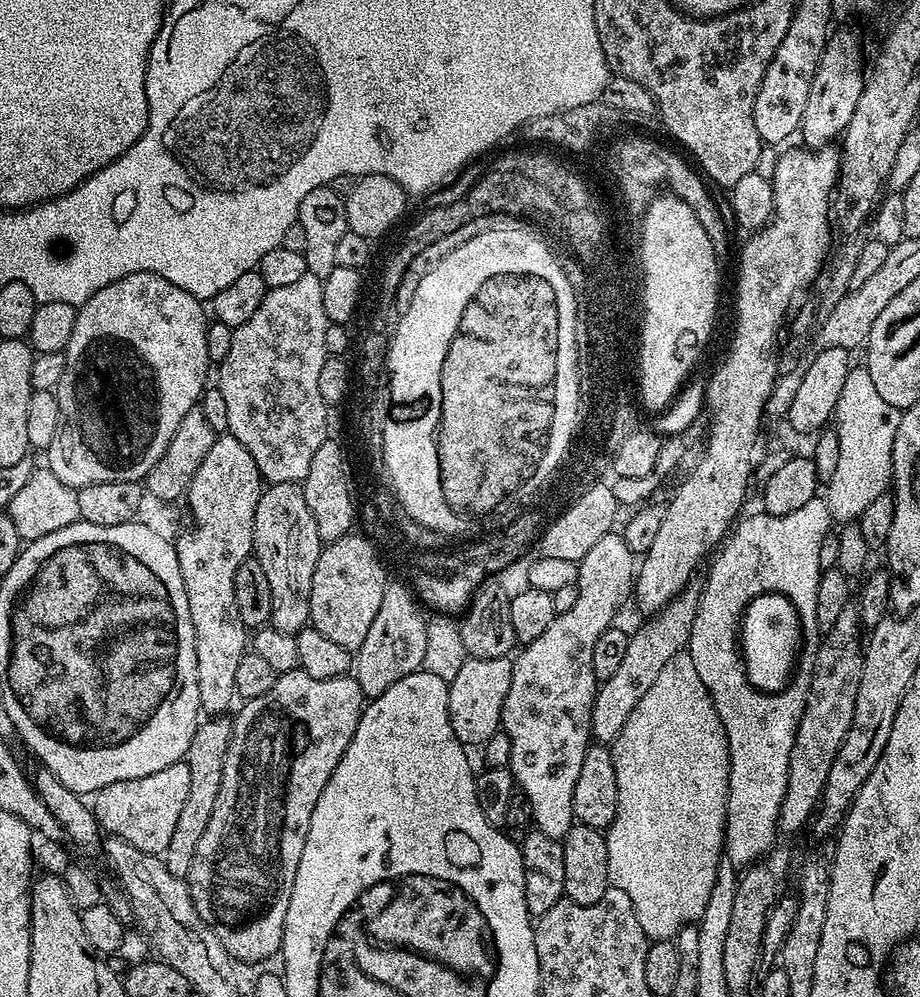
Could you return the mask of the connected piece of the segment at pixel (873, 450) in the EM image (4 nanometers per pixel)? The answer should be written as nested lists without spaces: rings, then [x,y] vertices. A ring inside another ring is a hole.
[[[852,366],[846,374],[846,384],[838,397],[834,413],[834,431],[838,438],[838,470],[826,486],[828,514],[833,521],[856,522],[860,515],[880,495],[889,491],[892,482],[892,451],[894,434],[898,434],[901,409],[878,395],[867,367]]]

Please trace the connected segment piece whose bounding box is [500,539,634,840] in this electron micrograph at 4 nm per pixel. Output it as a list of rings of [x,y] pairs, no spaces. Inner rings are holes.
[[[607,539],[599,540],[595,548],[591,552],[584,555],[582,561],[582,570],[577,574],[575,582],[578,590],[578,602],[574,602],[573,608],[565,612],[557,614],[554,622],[550,622],[550,626],[546,626],[546,630],[533,644],[525,644],[519,649],[518,655],[512,660],[512,677],[510,678],[510,690],[506,694],[506,702],[502,710],[502,718],[500,719],[502,731],[510,738],[510,758],[508,759],[508,767],[512,770],[512,778],[517,789],[524,791],[524,796],[528,799],[528,804],[532,807],[532,820],[535,827],[542,834],[546,834],[550,838],[560,840],[566,833],[572,829],[574,817],[572,813],[572,799],[574,798],[574,786],[578,781],[578,774],[581,773],[582,760],[586,757],[587,748],[590,741],[593,739],[592,734],[592,707],[594,706],[594,698],[598,691],[598,681],[594,674],[594,662],[592,655],[594,654],[594,646],[598,642],[598,638],[607,629],[613,627],[616,616],[616,611],[623,606],[624,603],[629,603],[630,597],[633,595],[633,580],[634,580],[634,553],[628,549],[622,542],[617,543],[616,552],[612,552],[612,548],[608,545]],[[598,579],[604,584],[592,584]]]

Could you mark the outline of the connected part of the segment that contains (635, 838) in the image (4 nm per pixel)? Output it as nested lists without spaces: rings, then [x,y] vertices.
[[[687,654],[670,658],[666,666],[662,666],[658,678],[654,678],[654,686],[642,694],[642,702],[630,710],[630,718],[626,718],[626,726],[611,741],[614,777],[617,778],[617,810],[612,823],[606,829],[608,838],[608,878],[611,887],[624,890],[634,906],[634,914],[638,918],[638,926],[642,926],[644,935],[649,941],[672,940],[684,928],[695,925],[700,915],[706,910],[706,902],[710,902],[710,890],[714,886],[714,878],[718,874],[718,866],[724,852],[724,806],[728,802],[728,743],[722,722],[718,718],[718,710],[714,710],[714,702],[702,686],[702,678],[698,678],[698,670],[694,670],[694,662]]]

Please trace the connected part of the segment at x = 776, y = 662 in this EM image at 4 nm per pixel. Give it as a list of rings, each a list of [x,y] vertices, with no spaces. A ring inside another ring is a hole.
[[[768,593],[752,599],[741,616],[738,643],[744,674],[748,684],[760,692],[781,692],[791,679],[798,644],[802,642],[800,617],[796,608],[784,595]]]

